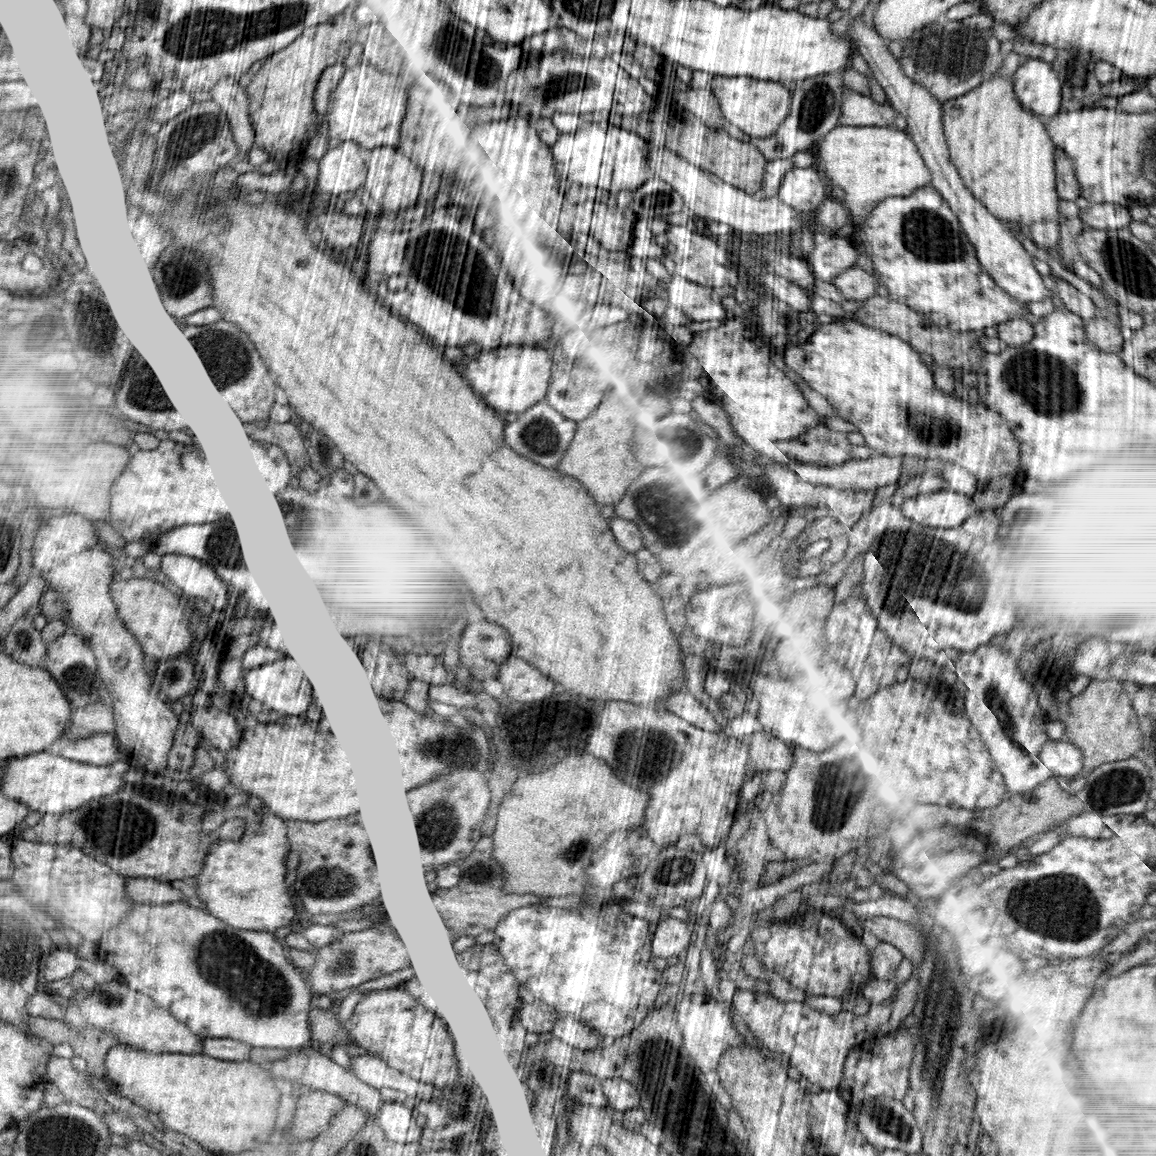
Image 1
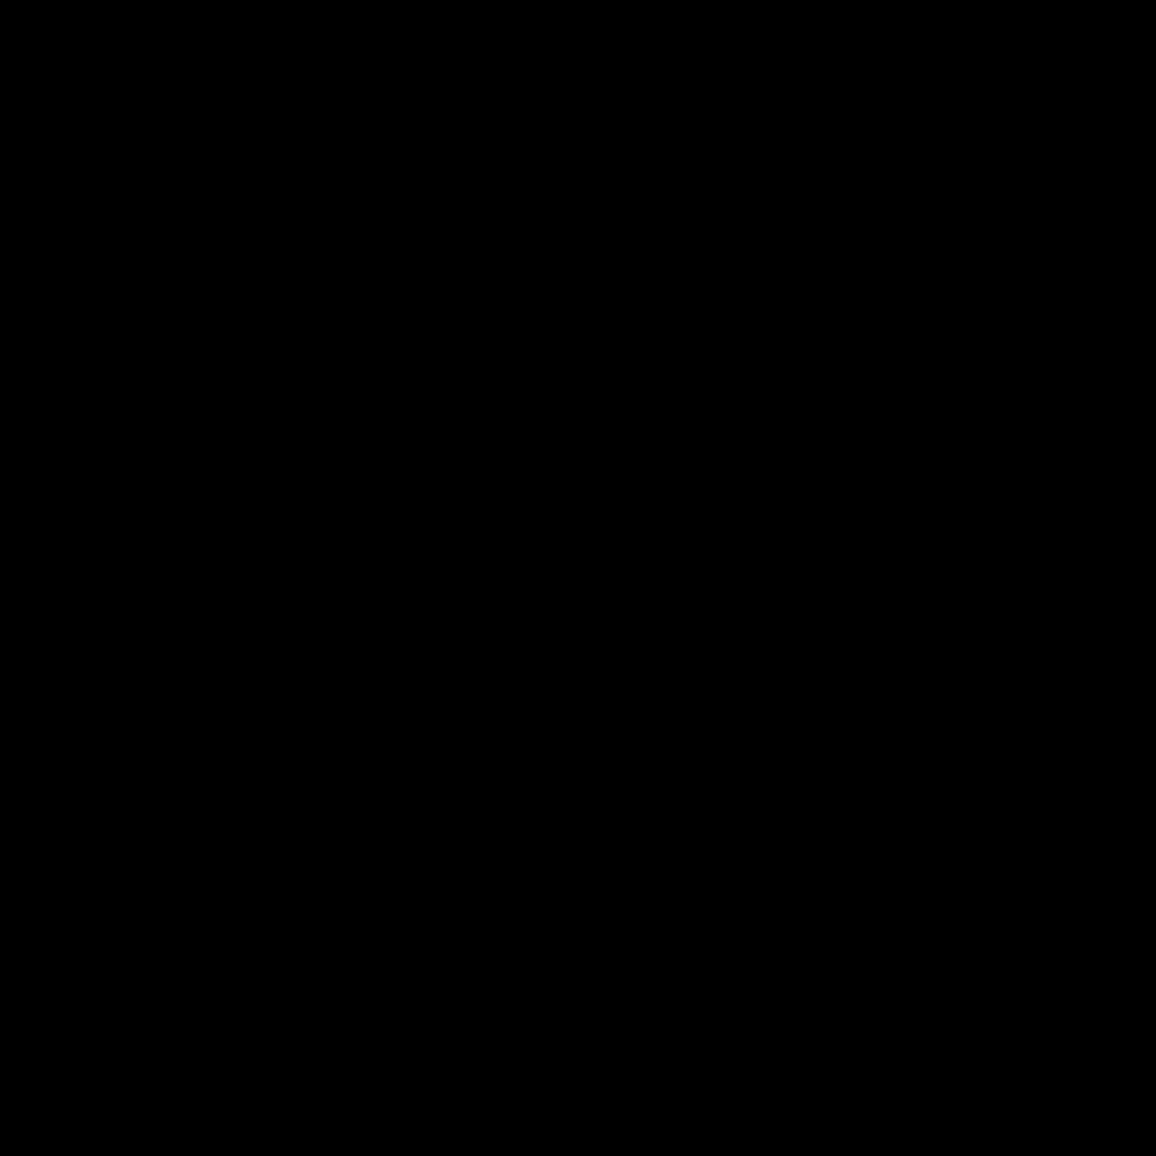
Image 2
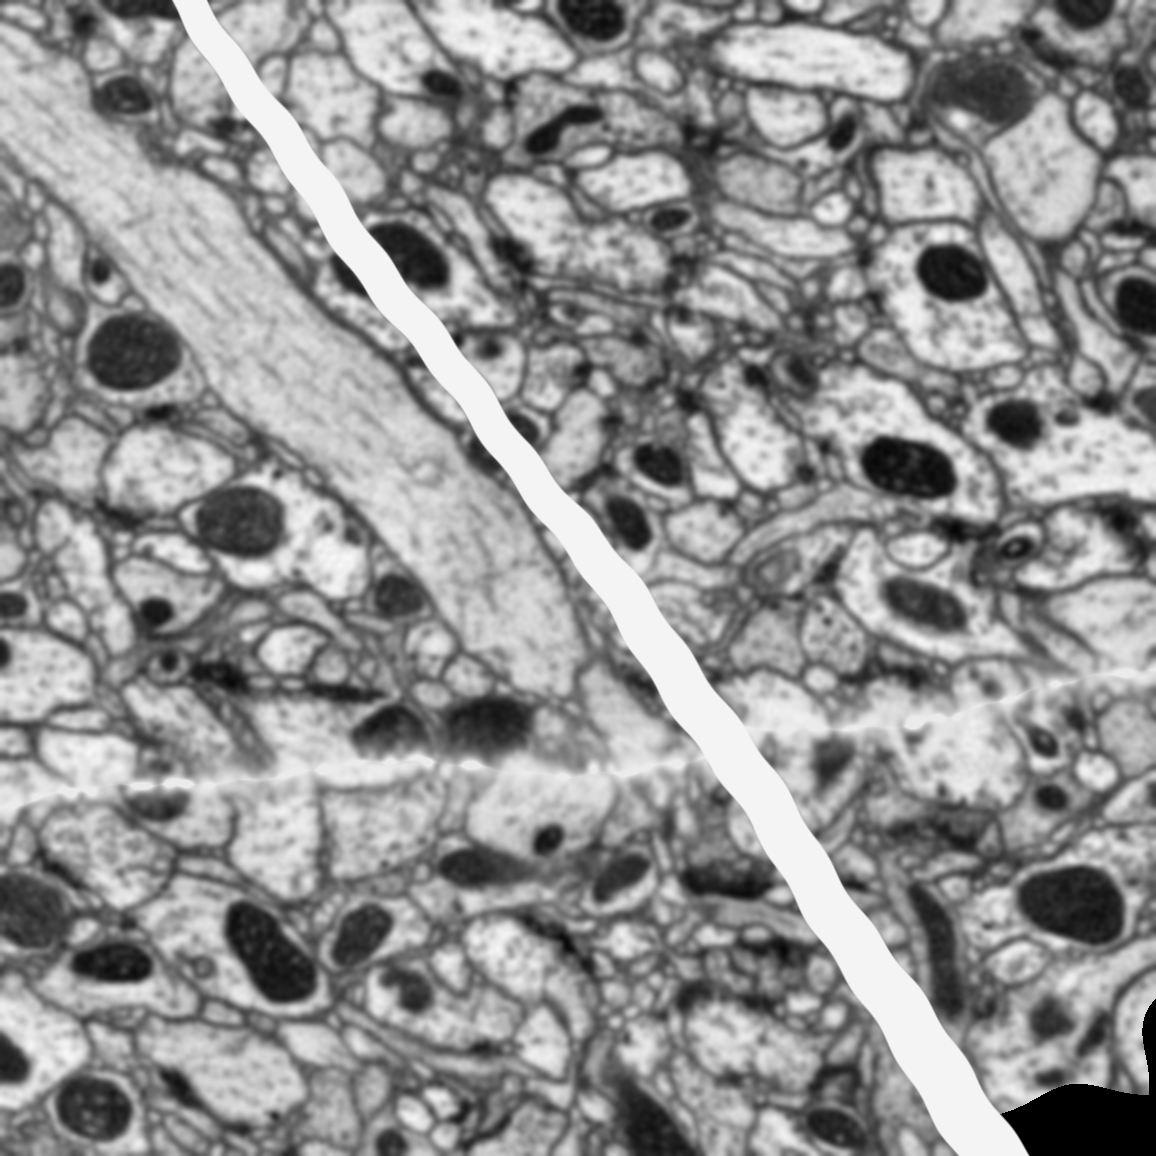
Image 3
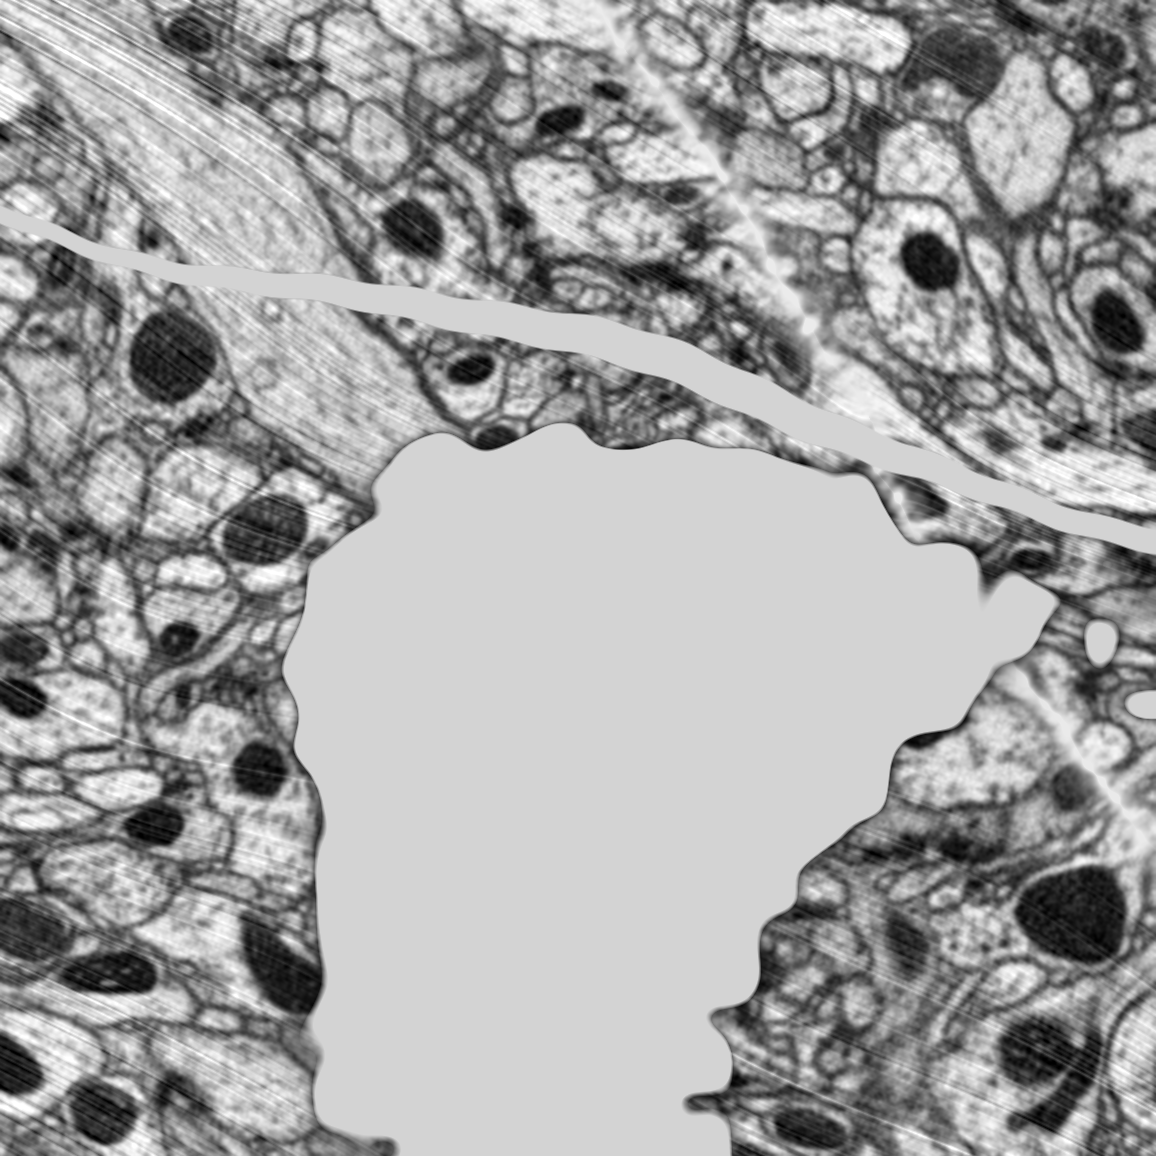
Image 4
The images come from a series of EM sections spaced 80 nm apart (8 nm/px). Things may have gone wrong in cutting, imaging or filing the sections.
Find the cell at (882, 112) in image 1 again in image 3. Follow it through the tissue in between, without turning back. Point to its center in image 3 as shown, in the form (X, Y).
(880, 127)

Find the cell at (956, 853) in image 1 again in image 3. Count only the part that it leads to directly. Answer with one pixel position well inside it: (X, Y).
(945, 862)

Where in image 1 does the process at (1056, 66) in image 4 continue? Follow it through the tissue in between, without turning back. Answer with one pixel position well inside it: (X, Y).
(1036, 86)

